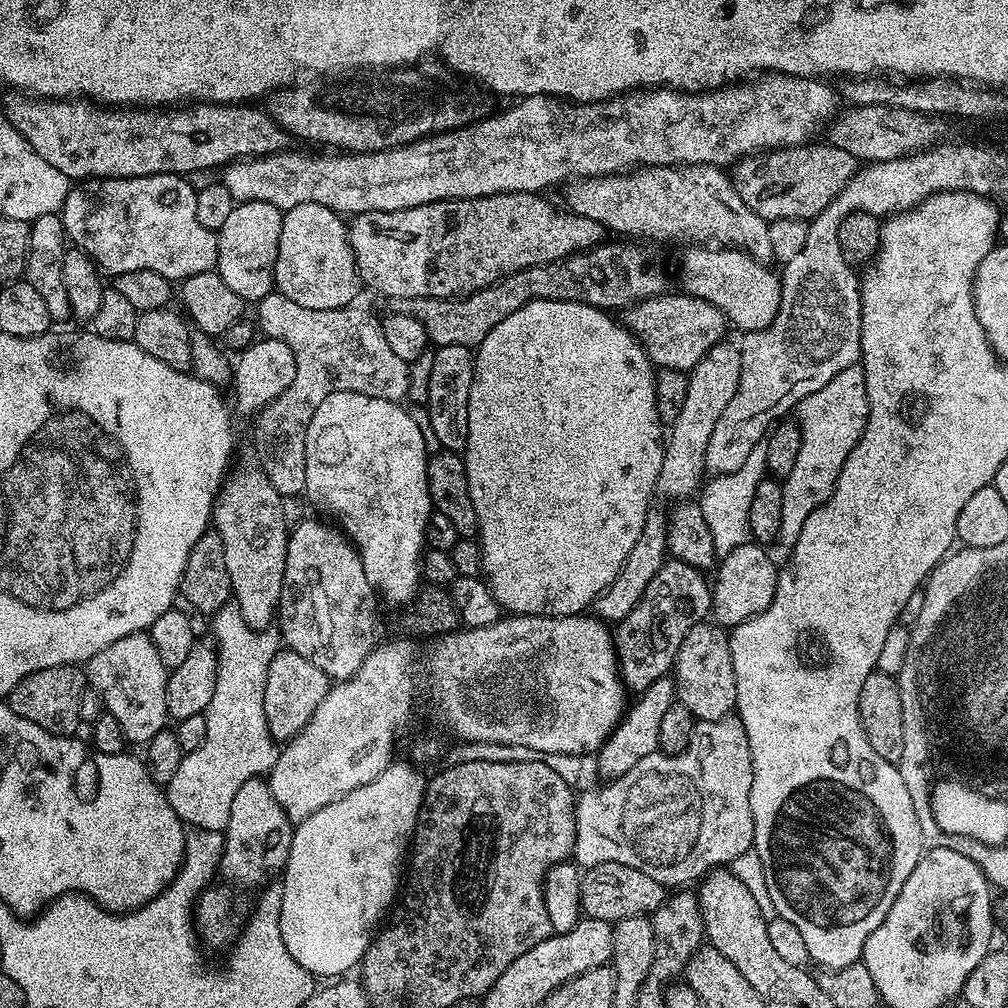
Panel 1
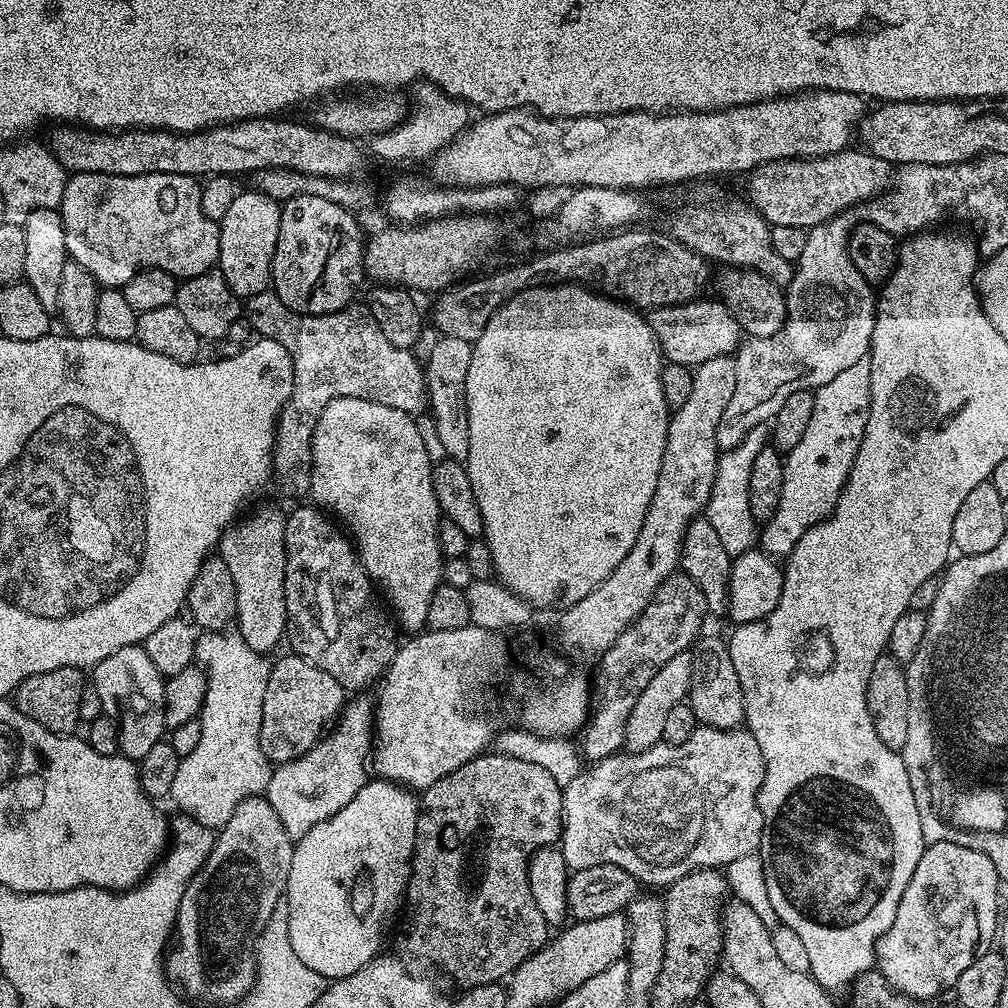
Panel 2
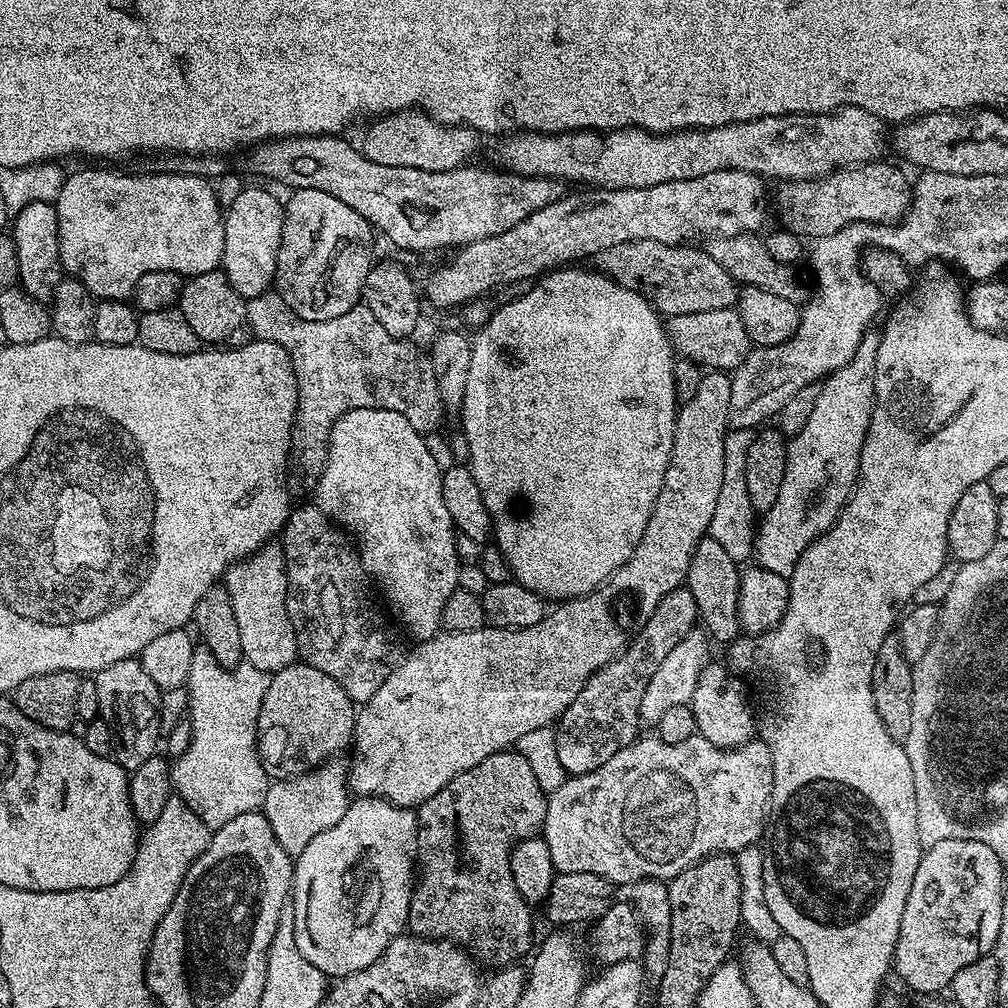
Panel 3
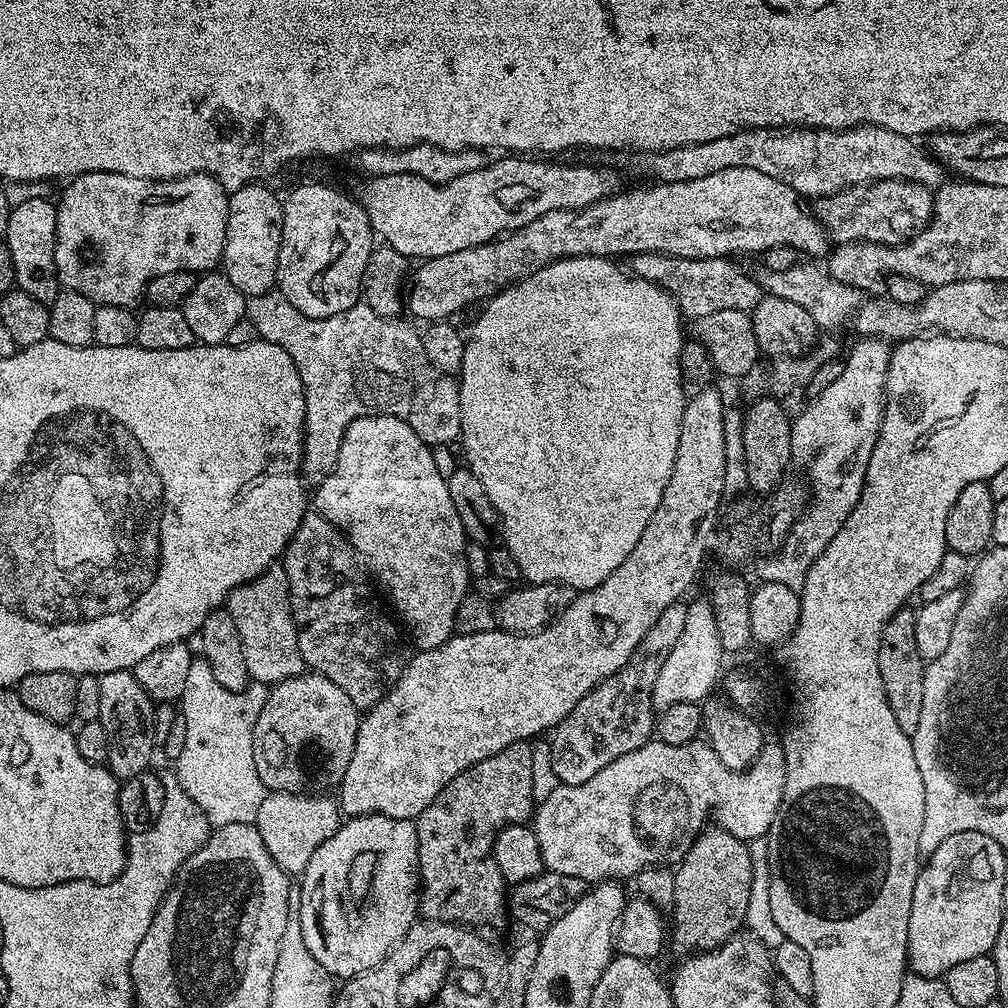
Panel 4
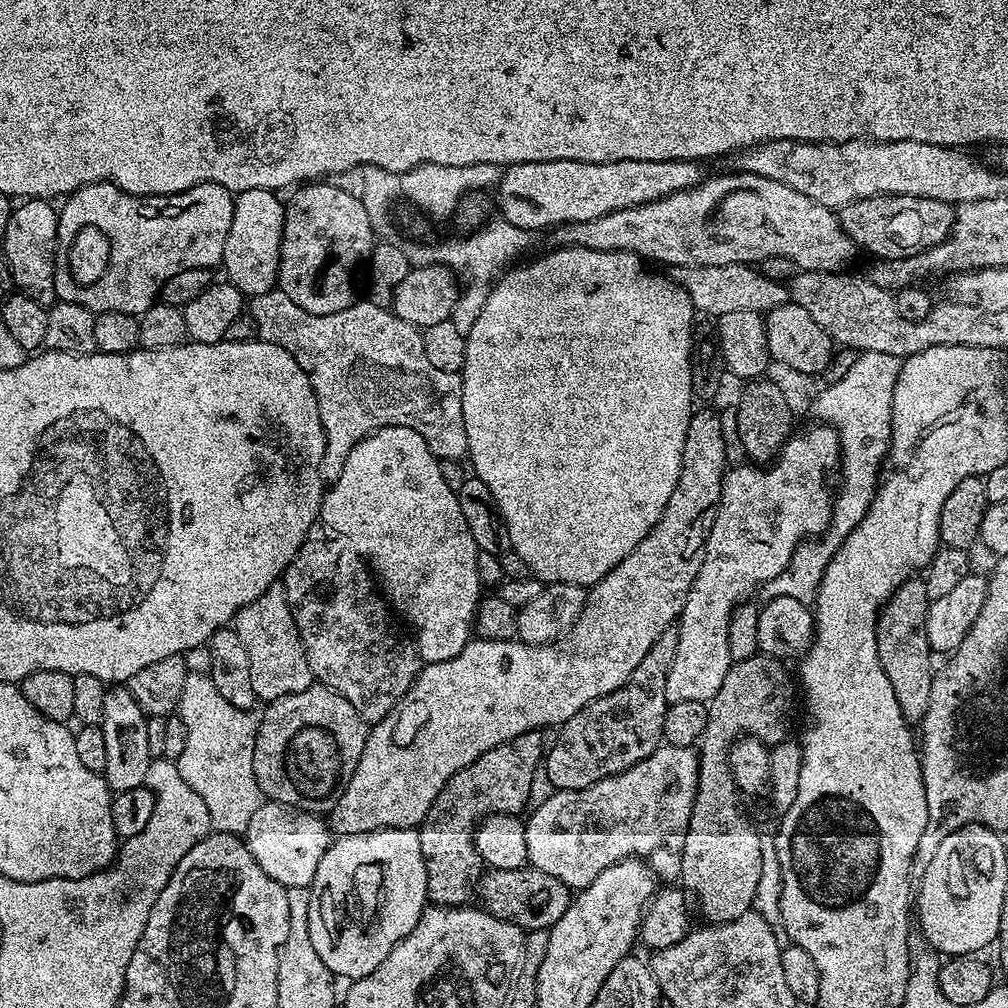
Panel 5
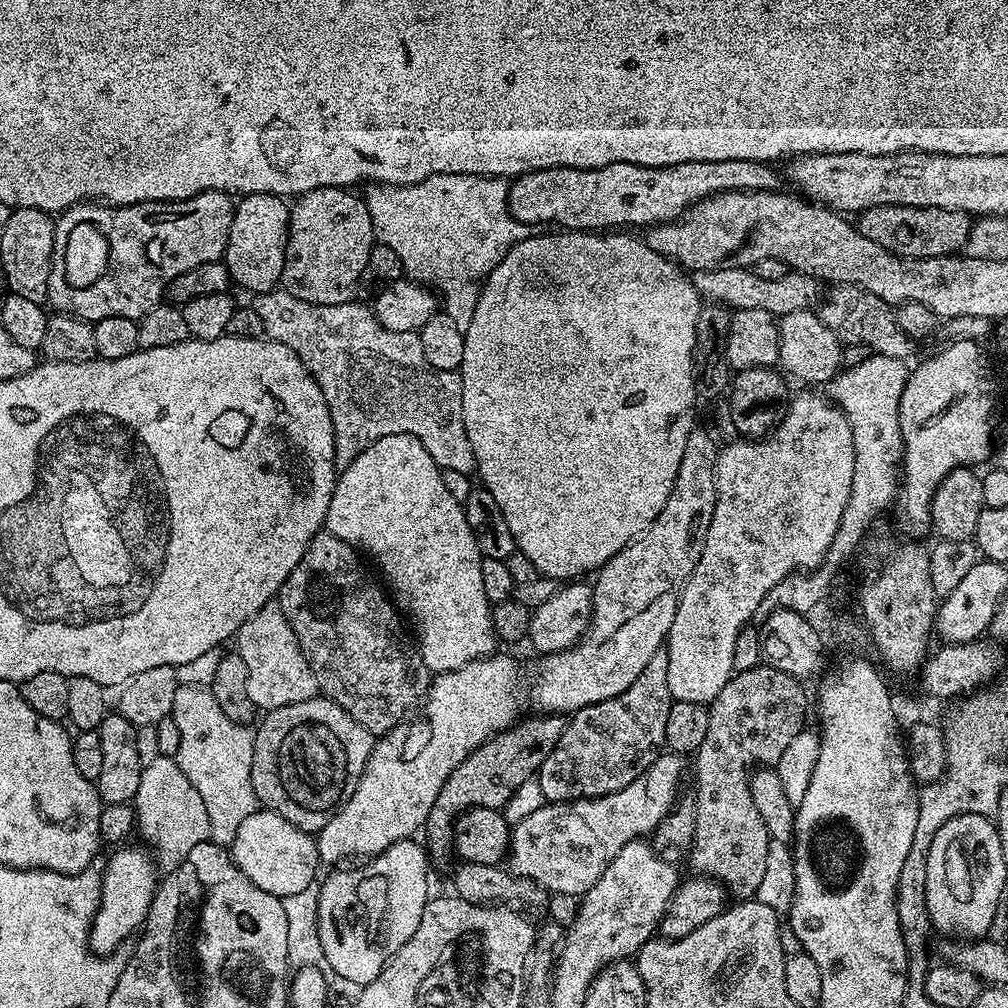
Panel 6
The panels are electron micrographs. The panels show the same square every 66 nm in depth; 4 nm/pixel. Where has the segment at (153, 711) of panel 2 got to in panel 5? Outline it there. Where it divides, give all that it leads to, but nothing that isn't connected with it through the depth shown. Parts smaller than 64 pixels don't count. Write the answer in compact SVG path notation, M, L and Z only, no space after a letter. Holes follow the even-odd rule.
M112 686L105 691L99 723L102 734L106 734L106 770L102 775L113 793L145 787L146 770L154 759L147 738L148 719L127 686Z

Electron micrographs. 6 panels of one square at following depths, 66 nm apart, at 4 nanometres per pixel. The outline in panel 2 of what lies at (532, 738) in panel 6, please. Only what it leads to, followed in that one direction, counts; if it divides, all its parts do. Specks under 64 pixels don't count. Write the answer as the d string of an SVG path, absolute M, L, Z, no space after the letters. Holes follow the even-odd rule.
M489 751L487 754L481 754L470 762L466 762L462 766L458 766L458 770L454 770L450 774L446 774L446 778L438 778L438 782L434 782L434 786L423 789L422 795L419 797L420 813L416 819L416 849L412 855L412 873L408 879L408 891L402 901L402 916L404 912L404 936L408 939L408 944L420 956L425 956L432 964L437 964L450 979L456 984L461 984L461 989L467 990L476 988L480 984L495 984L503 981L505 978L511 977L518 966L522 966L522 962L526 962L526 958L530 958L537 952L539 948L543 948L550 939L550 925L546 922L546 918L542 918L542 910L538 910L538 906L534 906L534 894L530 894L530 886L528 885L528 860L539 850L539 848L551 848L560 839L560 815L562 814L562 802L564 801L564 793L561 785L550 776L549 771L536 766L533 763L522 762L519 758L512 758L502 755L495 751Z

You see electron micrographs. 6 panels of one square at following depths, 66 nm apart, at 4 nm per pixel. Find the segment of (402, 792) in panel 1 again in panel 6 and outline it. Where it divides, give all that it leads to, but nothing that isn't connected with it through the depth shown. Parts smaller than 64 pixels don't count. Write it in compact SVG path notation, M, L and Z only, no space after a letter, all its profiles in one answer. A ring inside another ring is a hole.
M415 839L399 840L394 842L394 846L390 846L386 850L382 850L377 856L365 859L361 868L348 868L352 866L340 866L325 878L324 884L319 885L320 893L318 894L318 936L322 938L322 950L326 954L326 965L329 969L333 968L338 975L344 980L349 980L355 986L363 986L369 984L374 978L378 978L380 971L388 965L390 958L394 954L398 954L398 950L402 950L402 946L406 946L406 942L410 942L410 938L414 934L414 930L418 930L418 922L422 922L422 910L426 910L430 899L430 891L428 892L428 864L430 865L430 856L426 851L423 843L415 844Z

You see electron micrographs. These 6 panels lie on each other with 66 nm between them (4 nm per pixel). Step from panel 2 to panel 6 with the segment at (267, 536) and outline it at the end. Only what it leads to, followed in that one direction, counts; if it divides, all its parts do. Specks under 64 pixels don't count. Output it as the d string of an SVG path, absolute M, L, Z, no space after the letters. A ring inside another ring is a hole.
M279 603L262 606L254 618L237 630L235 644L235 651L242 662L246 662L250 674L250 702L254 702L257 710L294 706L294 702L306 702L321 691L316 675L310 670L310 662L306 662L306 654L302 654L298 638L290 622L286 622L286 614L282 614Z

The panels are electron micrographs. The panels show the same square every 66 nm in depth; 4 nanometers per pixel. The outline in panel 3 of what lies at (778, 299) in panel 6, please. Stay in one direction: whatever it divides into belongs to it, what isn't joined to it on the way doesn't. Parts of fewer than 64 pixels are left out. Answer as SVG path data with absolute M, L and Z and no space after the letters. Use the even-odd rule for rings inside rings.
M653 240L618 242L594 257L599 271L614 282L642 294L661 317L678 314L702 314L702 310L733 307L738 300L738 284L711 254L700 246L667 244Z

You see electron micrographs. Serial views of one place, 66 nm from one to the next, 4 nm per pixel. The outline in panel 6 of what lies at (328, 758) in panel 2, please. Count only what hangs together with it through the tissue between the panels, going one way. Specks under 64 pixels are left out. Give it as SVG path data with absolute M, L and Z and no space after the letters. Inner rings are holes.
M258 810L242 821L238 834L232 839L230 851L238 870L242 870L254 886L281 898L313 887L316 868L321 867L313 833L303 832L277 812L267 810Z

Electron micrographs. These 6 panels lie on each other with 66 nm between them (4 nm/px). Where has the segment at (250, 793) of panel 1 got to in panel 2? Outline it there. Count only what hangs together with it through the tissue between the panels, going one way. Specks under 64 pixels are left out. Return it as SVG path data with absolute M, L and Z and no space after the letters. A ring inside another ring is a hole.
M264 794L248 796L238 802L238 810L230 814L230 822L226 822L226 826L216 832L216 841L206 862L200 867L198 874L190 878L186 894L182 894L176 927L166 952L166 975L189 1001L192 999L201 1000L204 1004L236 1006L250 991L256 979L256 939L262 934L266 922L270 920L270 914L285 895L293 847L290 834L286 834L286 828L279 821L278 814L274 814L274 806L270 806L268 797Z

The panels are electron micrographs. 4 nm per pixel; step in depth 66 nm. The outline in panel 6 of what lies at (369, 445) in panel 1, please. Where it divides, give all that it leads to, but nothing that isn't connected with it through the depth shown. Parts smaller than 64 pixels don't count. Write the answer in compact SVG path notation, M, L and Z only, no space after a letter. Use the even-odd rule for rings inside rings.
M390 434L386 438L378 438L378 442L366 446L366 450L362 450L362 454L358 454L358 458L354 458L350 462L350 466L346 466L337 475L334 494L330 498L330 510L326 510L326 518L324 519L324 528L330 535L359 551L363 552L364 550L376 560L377 566L380 567L381 572L385 576L383 576L383 579L386 581L386 584L386 579L388 579L389 585L387 584L387 587L394 597L397 609L407 617L410 624L410 619L412 619L413 625L411 624L411 627L414 629L414 639L422 654L422 662L426 662L429 673L432 674L458 670L470 662L483 660L484 657L493 655L497 651L496 644L498 645L498 637L492 625L492 610L486 598L486 590L482 587L480 547L470 530L470 522L466 522L463 503L456 500L454 494L450 494L450 490L446 490L446 486L442 483L440 470L434 462L434 458L430 458L430 453L426 451L426 446L422 446L422 442L418 437L411 436L410 434Z

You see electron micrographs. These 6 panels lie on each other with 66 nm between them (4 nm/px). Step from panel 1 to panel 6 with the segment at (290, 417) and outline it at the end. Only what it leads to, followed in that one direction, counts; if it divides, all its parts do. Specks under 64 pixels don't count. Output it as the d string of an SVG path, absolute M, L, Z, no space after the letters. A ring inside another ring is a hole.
M283 290L259 293L251 301L250 307L258 310L258 314L262 318L264 336L269 340L277 340L278 343L286 345L290 350L294 350L294 354L304 363L306 370L312 372L313 378L318 382L318 386L322 390L322 398L326 398L326 406L330 410L330 422L334 426L337 469L342 470L346 466L350 466L350 462L354 458L358 458L358 454L362 454L362 450L366 450L366 446L378 442L378 438L386 438L390 434L410 434L418 437L422 442L422 446L426 446L426 451L430 453L430 458L434 458L434 462L440 469L462 470L469 474L476 472L474 450L470 446L470 438L466 434L466 426L462 418L462 382L460 381L459 371L447 372L446 370L438 370L434 366L430 366L430 362L426 362L426 354L422 354L422 342L417 333L386 330L380 325L375 311L369 305L367 308L364 304L353 302L350 304L339 304L338 306L322 306L314 302L302 302L302 298L294 298L294 294Z

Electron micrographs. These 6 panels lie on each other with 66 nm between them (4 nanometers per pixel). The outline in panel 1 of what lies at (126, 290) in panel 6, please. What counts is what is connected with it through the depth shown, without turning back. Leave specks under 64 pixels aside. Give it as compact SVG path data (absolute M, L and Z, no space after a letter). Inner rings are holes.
M159 172L153 176L113 176L111 178L89 178L73 183L66 194L64 207L60 209L58 215L64 224L64 235L75 247L81 248L86 255L91 256L96 261L96 267L104 270L109 268L112 274L125 272L126 270L158 270L167 280L179 282L194 274L202 274L215 269L218 258L218 246L216 245L217 233L211 232L202 226L197 219L197 189L188 185L183 175L170 172Z

